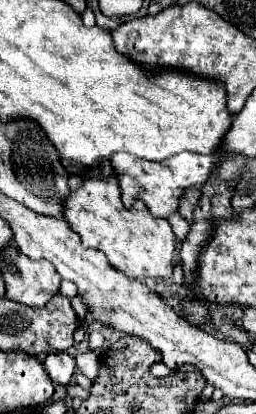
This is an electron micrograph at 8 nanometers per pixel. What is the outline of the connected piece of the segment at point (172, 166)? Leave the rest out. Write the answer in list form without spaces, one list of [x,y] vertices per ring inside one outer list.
[[[182,152],[174,158],[166,158],[162,162],[152,162],[146,158],[134,158],[132,154],[114,154],[114,158],[110,158],[110,164],[114,166],[114,170],[118,170],[122,174],[120,178],[120,188],[122,188],[122,202],[124,206],[132,206],[134,200],[142,200],[148,210],[154,216],[166,218],[168,214],[172,214],[178,208],[178,198],[182,196],[182,192],[190,186],[202,186],[210,174],[216,170],[216,166],[220,166],[220,156],[218,154],[210,154],[210,156],[202,156],[202,154],[192,154],[192,152]]]

